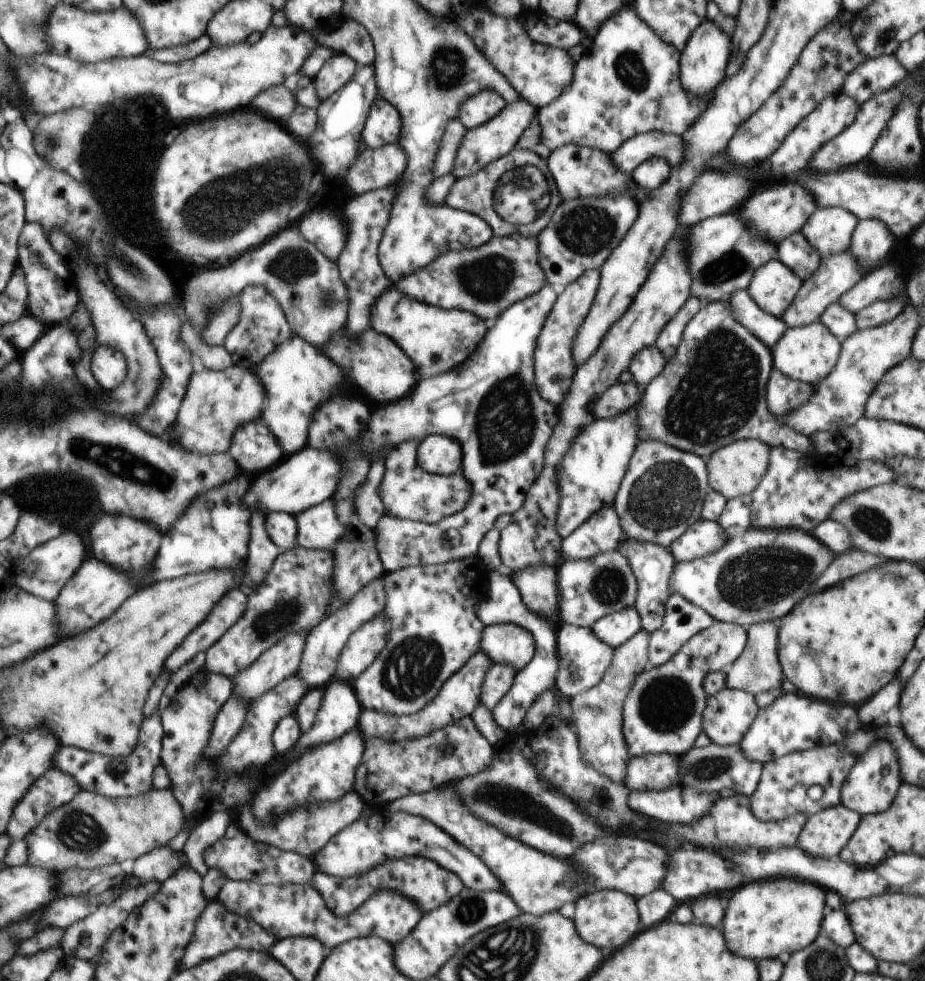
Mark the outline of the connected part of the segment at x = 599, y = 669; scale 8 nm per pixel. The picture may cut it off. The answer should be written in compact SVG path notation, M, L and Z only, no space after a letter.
M561 624L558 627L557 636L559 670L555 689L569 700L600 684L613 662L614 650L598 639L590 627Z

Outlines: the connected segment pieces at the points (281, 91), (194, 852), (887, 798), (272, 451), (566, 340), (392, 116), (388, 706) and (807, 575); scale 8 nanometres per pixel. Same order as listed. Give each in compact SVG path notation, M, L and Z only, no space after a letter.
M282 84L258 94L252 100L252 108L267 118L283 123L298 108L298 102L294 92Z
M216 811L207 818L202 818L190 832L185 829L180 831L166 846L174 852L184 852L189 867L203 878L209 869L204 864L202 854L225 834L228 824L229 813Z
M876 739L852 766L840 790L841 804L862 815L872 815L886 811L892 805L897 791L903 784L900 764L896 758L896 748L889 740Z
M262 420L252 421L250 426L245 424L242 430L237 430L227 453L248 476L258 476L286 457L270 432Z
M598 269L586 270L575 282L572 282L566 289L557 296L553 310L550 312L542 333L538 336L536 342L536 385L542 398L552 402L554 406L560 406L564 402L564 396L571 388L572 376L576 372L576 364L572 362L572 344L574 336L584 322L584 318L590 313L592 300L595 300L599 285L600 272Z
M376 97L362 131L364 146L375 149L399 143L401 132L402 120L398 110L382 97Z
M478 557L465 559L464 561L448 562L438 565L425 565L425 566L410 566L402 568L401 570L385 572L383 574L383 586L385 591L385 604L383 609L383 616L389 621L389 634L387 635L387 642L378 657L358 676L354 682L352 682L352 688L355 691L357 700L363 709L381 711L390 715L410 715L418 713L423 710L424 706L427 706L438 695L441 687L448 678L465 666L465 663L469 661L474 654L479 652L481 643L480 638L485 628L482 622L478 620L475 614L475 605L480 601L480 592L484 583L485 571Z
M752 526L743 537L733 537L728 539L727 542L723 544L722 548L716 550L714 553L708 554L704 557L694 558L694 560L690 561L676 562L669 579L669 590L670 593L678 594L687 602L694 604L696 607L702 608L716 621L749 628L755 623L775 621L776 619L782 619L788 615L793 609L793 606L797 606L802 601L802 598L804 598L804 590L808 590L810 584L822 575L822 572L824 572L824 570L826 570L826 568L828 568L828 566L833 562L833 558L834 554L810 533L803 532L799 529L762 529Z

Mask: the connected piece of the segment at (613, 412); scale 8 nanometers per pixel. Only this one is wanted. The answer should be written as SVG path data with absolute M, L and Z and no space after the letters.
M634 381L628 384L615 383L593 405L593 418L613 418L622 412L634 409L640 403L643 389Z

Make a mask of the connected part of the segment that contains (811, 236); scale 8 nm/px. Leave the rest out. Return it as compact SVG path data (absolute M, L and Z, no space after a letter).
M818 207L800 232L821 256L832 255L849 250L858 222L857 217L844 208Z

